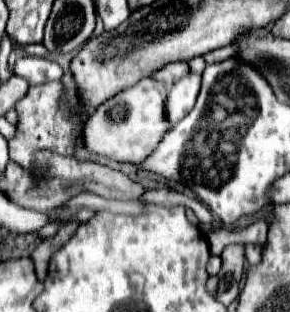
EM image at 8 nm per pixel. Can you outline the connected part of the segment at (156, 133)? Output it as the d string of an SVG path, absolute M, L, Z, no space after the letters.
M140 79L130 89L104 101L84 125L84 147L100 157L108 157L122 163L146 161L162 141L166 129L166 85L156 79Z

